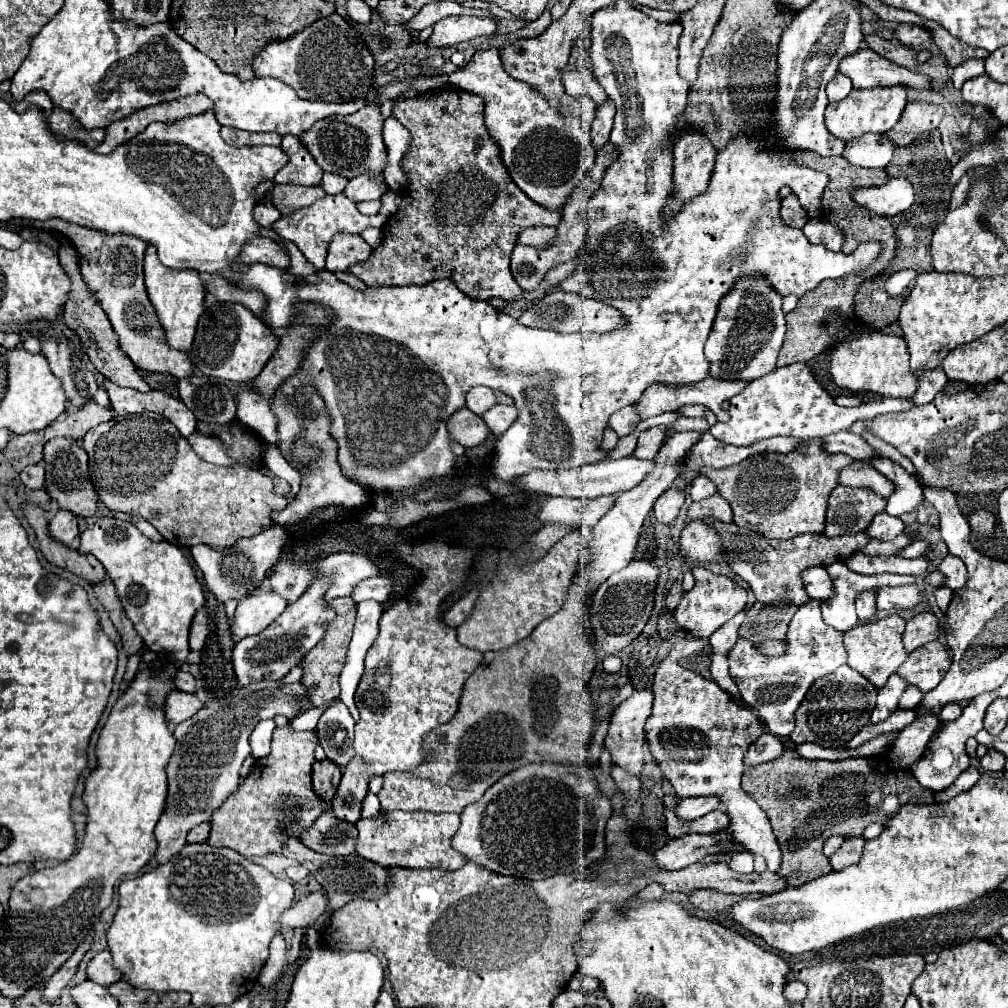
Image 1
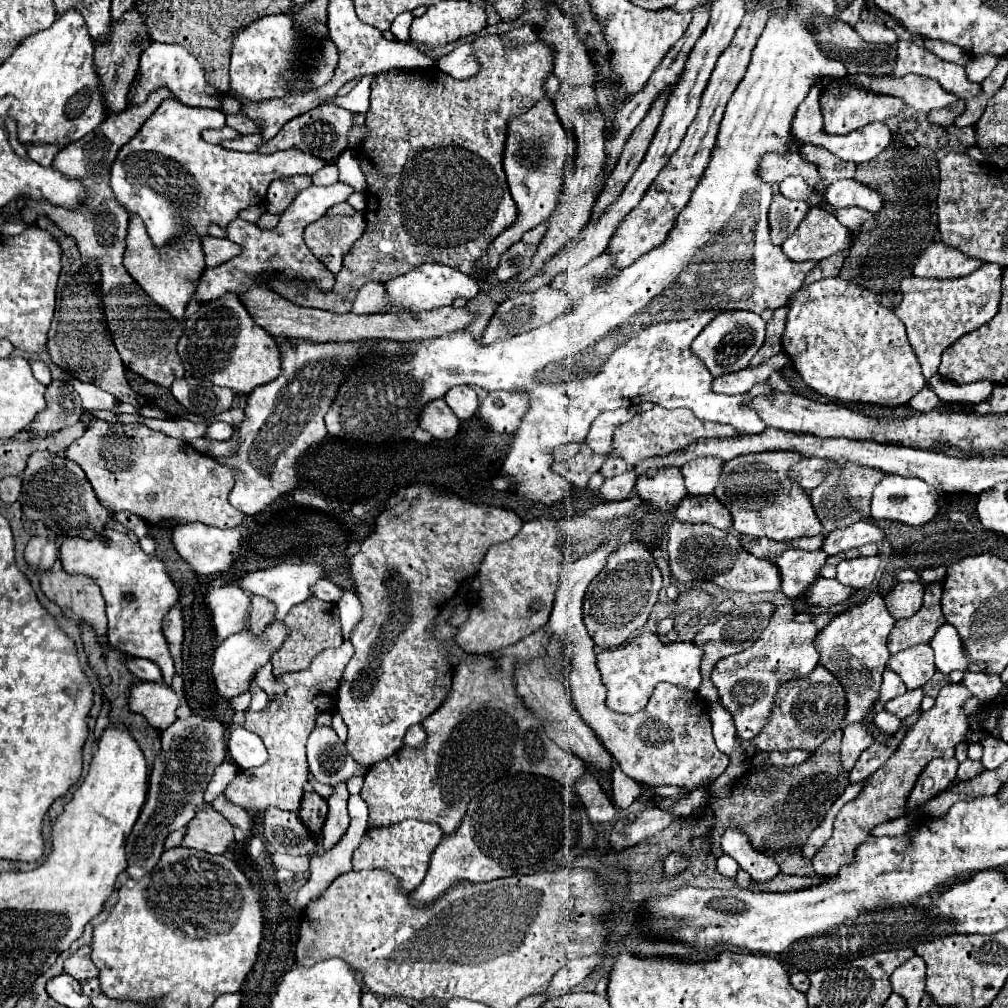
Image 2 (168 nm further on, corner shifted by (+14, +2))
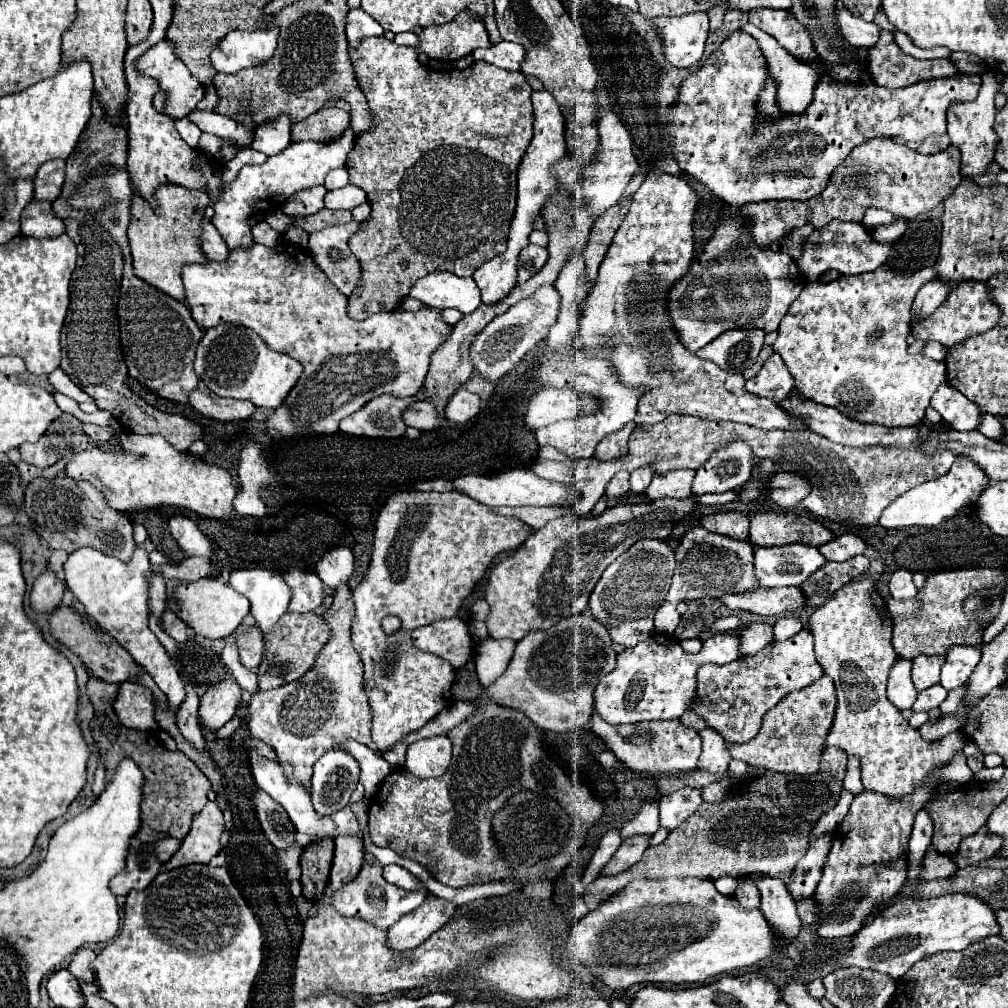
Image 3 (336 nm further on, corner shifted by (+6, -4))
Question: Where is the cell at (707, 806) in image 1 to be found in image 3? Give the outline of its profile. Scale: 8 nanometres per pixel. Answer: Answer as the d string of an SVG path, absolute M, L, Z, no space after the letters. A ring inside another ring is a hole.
M633 835L629 839L625 839L619 849L613 853L611 861L603 867L601 875L605 877L611 877L611 875L619 875L623 871L627 871L631 865L635 865L643 851L649 847L649 841L651 841L651 835Z

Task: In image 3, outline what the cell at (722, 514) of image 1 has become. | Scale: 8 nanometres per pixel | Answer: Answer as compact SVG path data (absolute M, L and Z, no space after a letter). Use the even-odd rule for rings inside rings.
M725 511L717 513L715 521L711 521L711 515L701 521L701 525L709 531L729 535L735 539L747 539L749 535L749 517L743 515L741 511Z

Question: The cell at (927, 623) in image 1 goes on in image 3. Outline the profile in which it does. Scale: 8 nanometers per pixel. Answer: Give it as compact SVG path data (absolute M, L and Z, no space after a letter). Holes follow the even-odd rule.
M973 567L973 569L955 569L943 571L935 577L927 577L923 589L919 591L923 607L913 617L895 617L893 619L893 647L899 657L915 659L919 655L945 655L951 645L979 645L983 631L977 627L977 621L963 613L963 599L983 585L1003 585L1003 569Z

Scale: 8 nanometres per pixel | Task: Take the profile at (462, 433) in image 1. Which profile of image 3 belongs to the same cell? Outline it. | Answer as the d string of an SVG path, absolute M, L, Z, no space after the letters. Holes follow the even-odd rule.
M417 401L413 403L405 413L403 419L409 427L415 427L419 431L435 431L445 423L445 415L437 411L437 407L431 401Z

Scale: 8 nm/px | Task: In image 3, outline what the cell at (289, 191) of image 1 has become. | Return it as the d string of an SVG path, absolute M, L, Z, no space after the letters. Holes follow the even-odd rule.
M259 221L255 227L253 227L253 239L255 243L261 243L265 247L275 247L281 239L281 233L277 233L273 227L269 227L265 221Z

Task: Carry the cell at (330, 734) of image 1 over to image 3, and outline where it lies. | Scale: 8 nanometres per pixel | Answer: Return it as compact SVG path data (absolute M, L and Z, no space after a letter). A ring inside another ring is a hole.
M333 747L313 765L311 799L315 811L331 815L349 803L349 797L359 783L361 767L345 749Z

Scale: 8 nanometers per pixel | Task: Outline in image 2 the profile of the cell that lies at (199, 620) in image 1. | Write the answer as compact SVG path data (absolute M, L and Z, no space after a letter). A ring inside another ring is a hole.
M173 605L169 613L163 617L163 635L169 645L181 645L183 641L183 615L179 605Z

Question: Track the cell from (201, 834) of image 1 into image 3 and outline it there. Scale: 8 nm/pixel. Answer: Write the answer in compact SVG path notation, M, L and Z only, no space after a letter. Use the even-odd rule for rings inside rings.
M167 837L167 839L159 839L157 841L155 853L157 853L157 857L159 857L161 863L167 863L177 853L179 847L181 847L181 841L175 841L173 837Z

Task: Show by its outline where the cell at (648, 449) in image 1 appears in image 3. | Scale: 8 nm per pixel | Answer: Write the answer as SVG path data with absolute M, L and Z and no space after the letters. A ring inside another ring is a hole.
M619 471L619 473L609 481L609 485L607 485L607 489L605 489L607 497L611 497L611 499L609 499L609 505L613 505L613 497L621 497L621 495L625 495L627 491L629 491L629 473L627 473L627 471Z

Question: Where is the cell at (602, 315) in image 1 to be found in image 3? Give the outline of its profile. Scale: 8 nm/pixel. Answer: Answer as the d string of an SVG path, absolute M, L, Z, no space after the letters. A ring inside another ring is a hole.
M543 285L533 293L533 297L527 297L527 299L515 303L513 307L509 307L505 311L505 315L499 315L497 319L493 319L491 325L487 325L477 335L477 339L473 341L473 347L471 347L471 357L473 357L473 365L475 365L477 373L487 381L497 381L507 371L511 371L513 365L519 363L529 349L533 349L543 337L547 337L549 327L553 327L557 323L559 301L561 301L561 297L555 291L555 287Z

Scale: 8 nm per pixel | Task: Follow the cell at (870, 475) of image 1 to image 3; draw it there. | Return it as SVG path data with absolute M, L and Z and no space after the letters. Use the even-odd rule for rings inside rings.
M777 471L769 483L769 499L783 509L799 505L809 493L809 479L799 473Z

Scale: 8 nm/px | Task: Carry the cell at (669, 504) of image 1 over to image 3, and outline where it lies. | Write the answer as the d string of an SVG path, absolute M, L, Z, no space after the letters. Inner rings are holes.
M669 471L665 475L655 475L651 485L647 487L645 495L649 501L657 501L657 499L687 499L691 497L691 481L693 481L695 471Z

